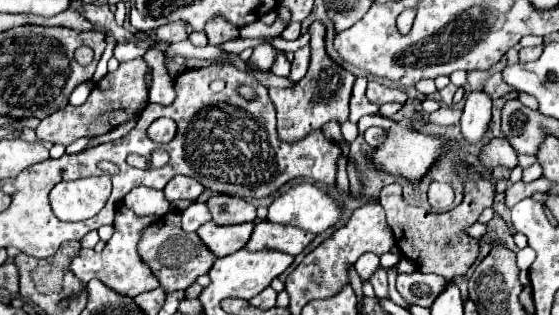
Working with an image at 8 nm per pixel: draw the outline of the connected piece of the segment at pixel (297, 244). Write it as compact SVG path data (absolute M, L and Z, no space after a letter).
M262 220L256 224L254 234L250 242L246 244L248 250L262 250L262 248L274 248L282 252L290 252L292 256L300 254L316 234L306 232L296 226L286 226L286 224L276 224L270 220Z

